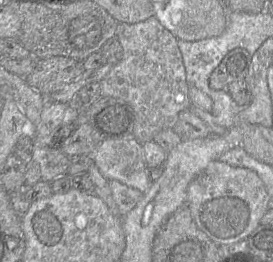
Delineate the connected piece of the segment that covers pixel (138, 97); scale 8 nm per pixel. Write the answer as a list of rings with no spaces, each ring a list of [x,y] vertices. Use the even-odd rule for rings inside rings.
[[[155,16],[134,24],[118,23],[116,38],[122,47],[122,59],[100,81],[101,95],[122,99],[131,106],[134,113],[132,136],[144,144],[153,141],[154,136],[160,131],[173,129],[179,114],[190,109],[189,84],[182,54],[178,47],[178,39]]]

